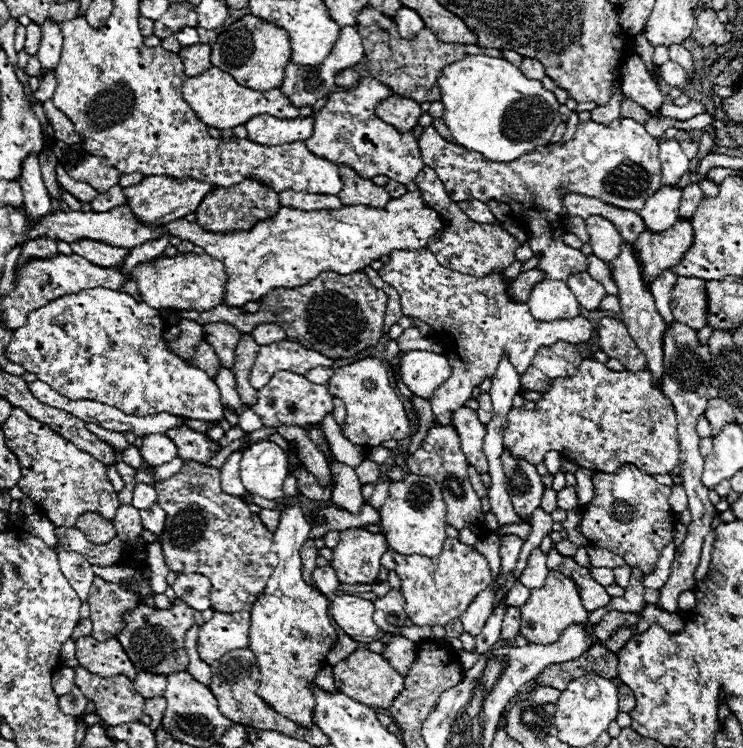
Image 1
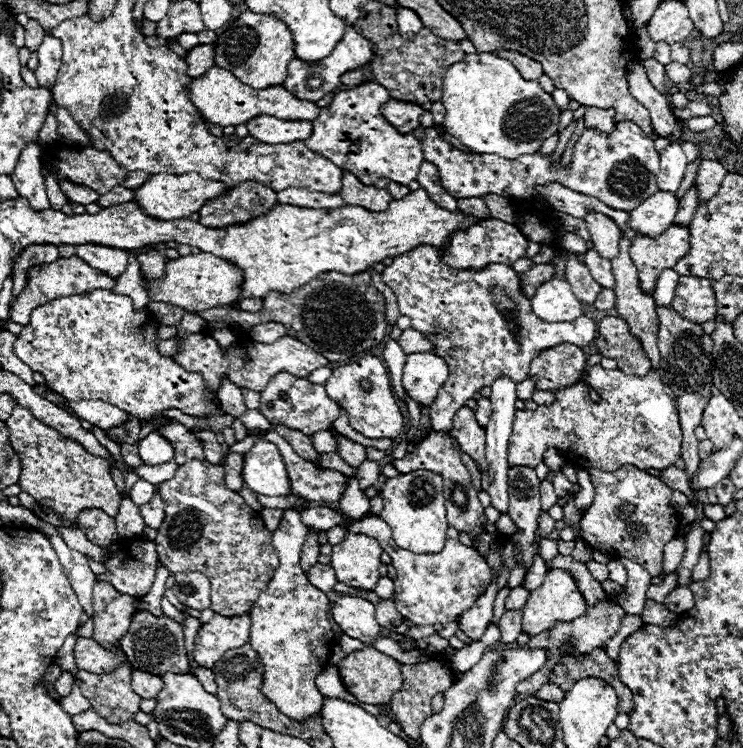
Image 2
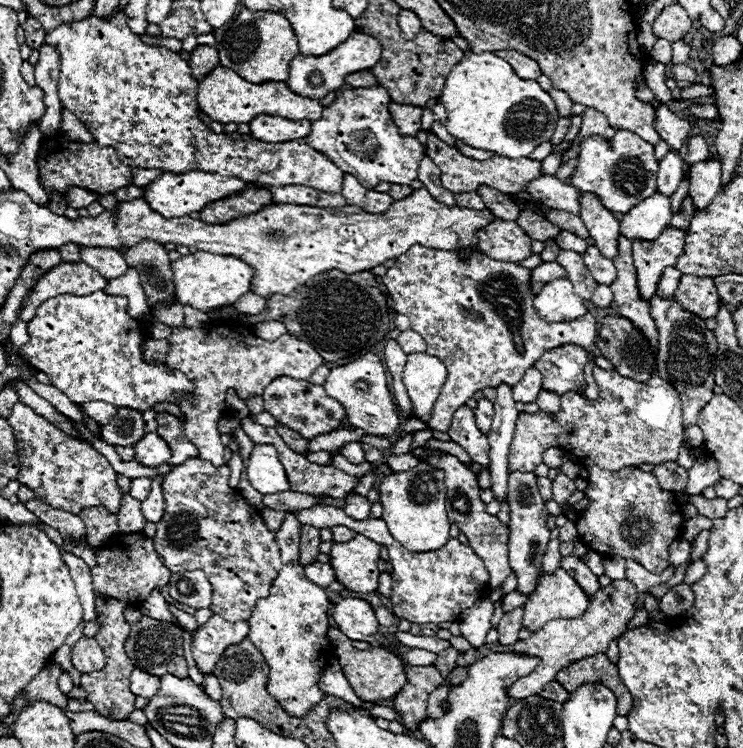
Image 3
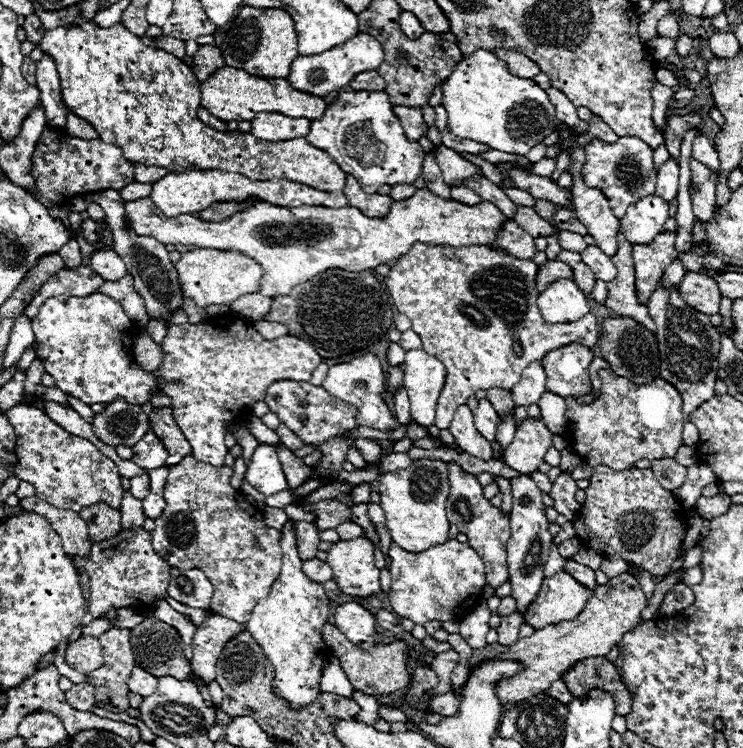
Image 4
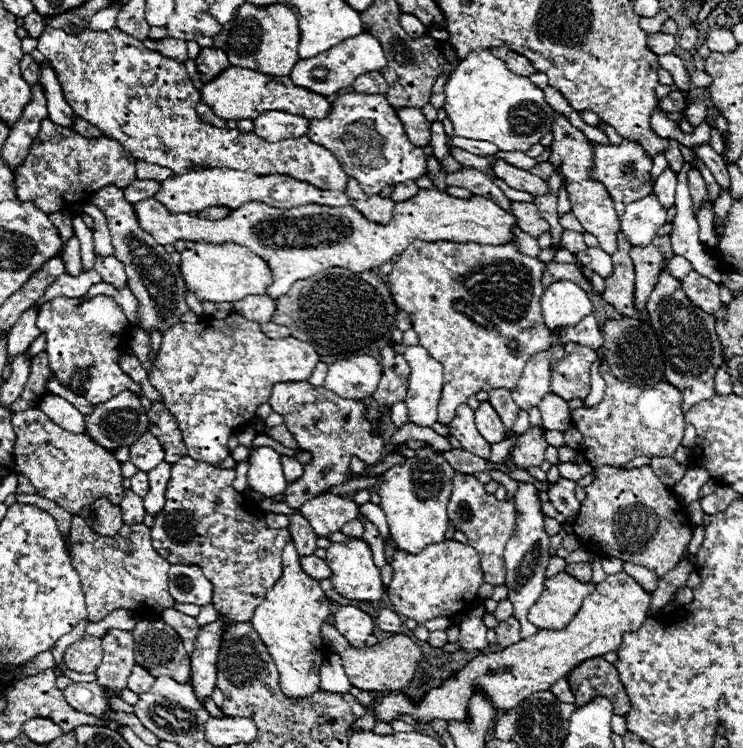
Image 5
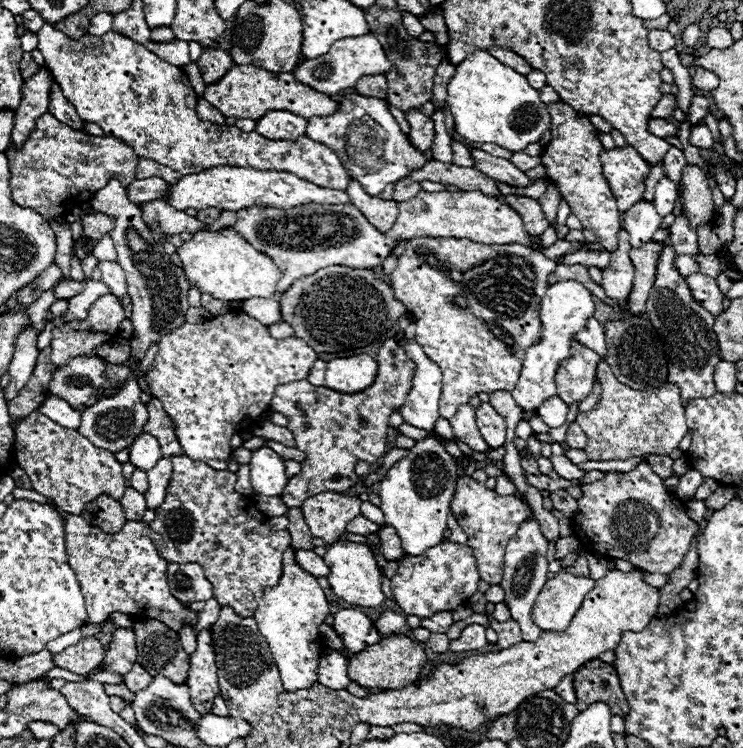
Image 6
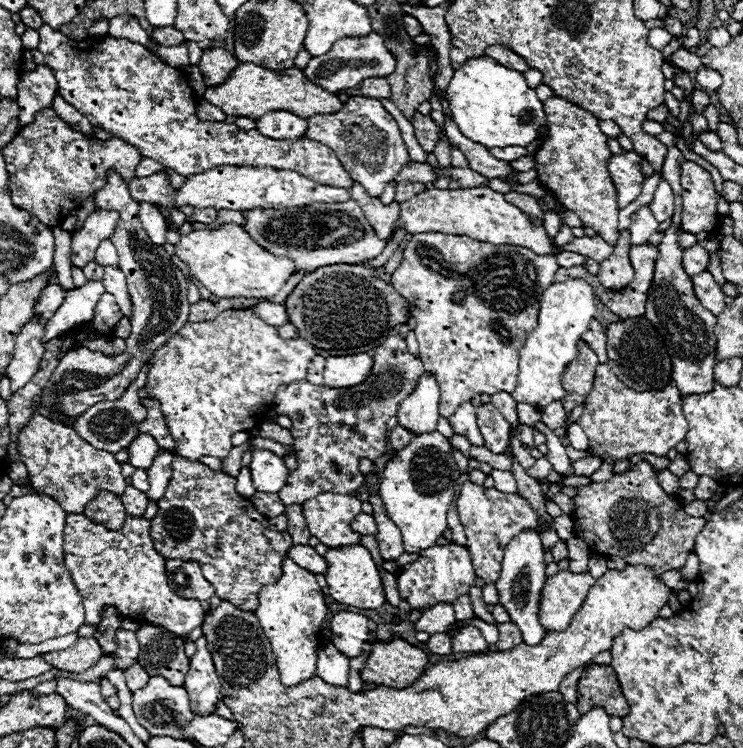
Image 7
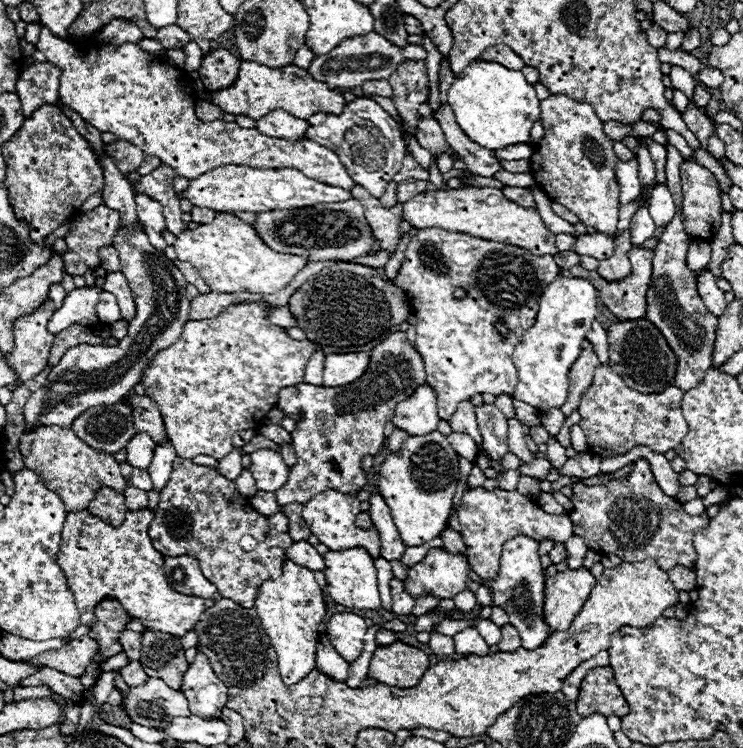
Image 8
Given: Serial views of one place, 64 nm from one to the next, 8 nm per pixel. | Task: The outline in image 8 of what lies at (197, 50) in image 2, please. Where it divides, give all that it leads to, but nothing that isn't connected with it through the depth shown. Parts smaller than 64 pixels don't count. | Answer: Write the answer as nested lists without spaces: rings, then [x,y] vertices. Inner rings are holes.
[[[218,48],[202,56],[198,74],[208,90],[220,90],[234,84],[234,80],[238,78],[238,68],[240,60],[232,56],[228,50]]]

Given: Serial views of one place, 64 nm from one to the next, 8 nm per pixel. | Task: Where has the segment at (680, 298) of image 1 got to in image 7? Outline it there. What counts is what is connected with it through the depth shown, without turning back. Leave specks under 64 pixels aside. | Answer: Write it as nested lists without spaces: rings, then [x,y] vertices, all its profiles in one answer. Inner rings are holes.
[[[702,272],[692,276],[692,286],[696,286],[696,296],[700,298],[700,304],[706,310],[712,310],[712,314],[722,314],[722,310],[726,308],[724,304],[724,292],[722,288],[716,284],[716,280],[712,278],[710,272]]]

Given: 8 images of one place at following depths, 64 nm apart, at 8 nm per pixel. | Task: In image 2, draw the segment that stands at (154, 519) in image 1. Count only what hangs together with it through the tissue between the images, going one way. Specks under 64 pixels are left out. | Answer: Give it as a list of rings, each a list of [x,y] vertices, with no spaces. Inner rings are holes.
[[[154,494],[152,502],[148,502],[146,506],[140,506],[140,514],[142,514],[146,526],[150,526],[154,530],[158,530],[162,526],[162,522],[164,522],[164,508],[162,506],[164,504],[158,494]]]

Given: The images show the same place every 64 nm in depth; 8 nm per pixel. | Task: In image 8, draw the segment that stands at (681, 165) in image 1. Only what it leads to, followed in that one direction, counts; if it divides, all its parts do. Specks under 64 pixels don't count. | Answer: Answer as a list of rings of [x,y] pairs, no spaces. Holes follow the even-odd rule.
[[[658,184],[652,190],[652,196],[648,200],[648,210],[650,210],[652,220],[656,222],[656,226],[666,226],[674,218],[676,206],[674,206],[670,190],[664,184]]]

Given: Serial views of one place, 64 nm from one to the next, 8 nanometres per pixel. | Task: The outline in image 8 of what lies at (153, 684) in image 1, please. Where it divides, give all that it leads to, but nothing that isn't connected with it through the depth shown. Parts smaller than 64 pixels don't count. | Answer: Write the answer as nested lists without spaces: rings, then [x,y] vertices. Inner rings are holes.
[[[130,662],[130,664],[126,664],[124,668],[120,668],[120,674],[124,676],[124,682],[126,682],[128,686],[142,686],[142,684],[148,680],[148,676],[146,676],[146,672],[142,670],[140,662]]]

